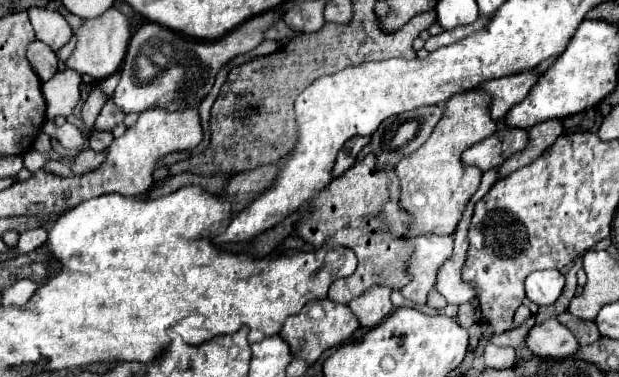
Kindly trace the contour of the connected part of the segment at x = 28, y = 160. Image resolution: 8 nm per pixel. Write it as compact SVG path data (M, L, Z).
M31 150L29 154L25 154L25 158L23 158L23 164L25 164L25 168L29 170L29 172L37 172L37 170L41 170L41 166L47 162L47 160L55 160L55 158L59 158L59 154L55 154L55 152L49 152L49 156L47 154L41 154L41 152L37 152L37 150Z

